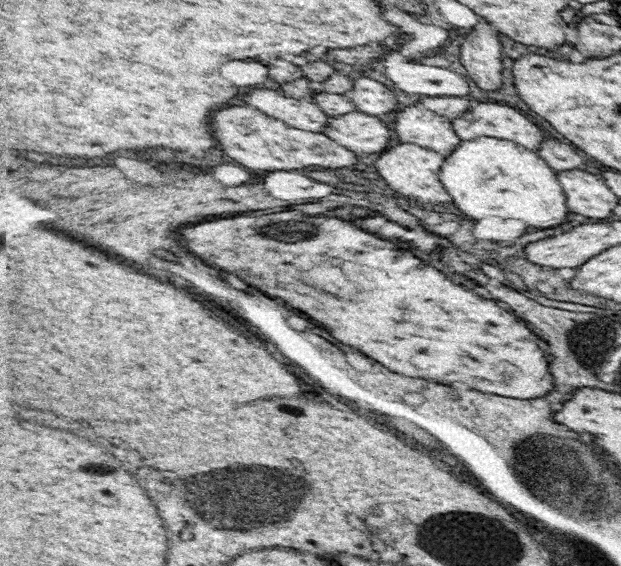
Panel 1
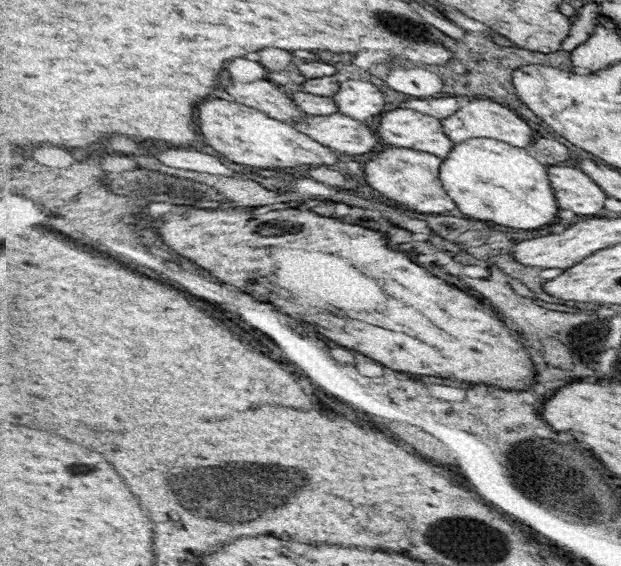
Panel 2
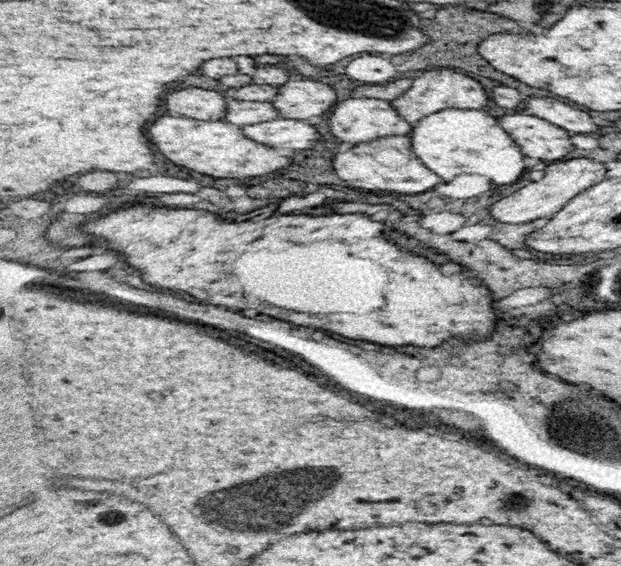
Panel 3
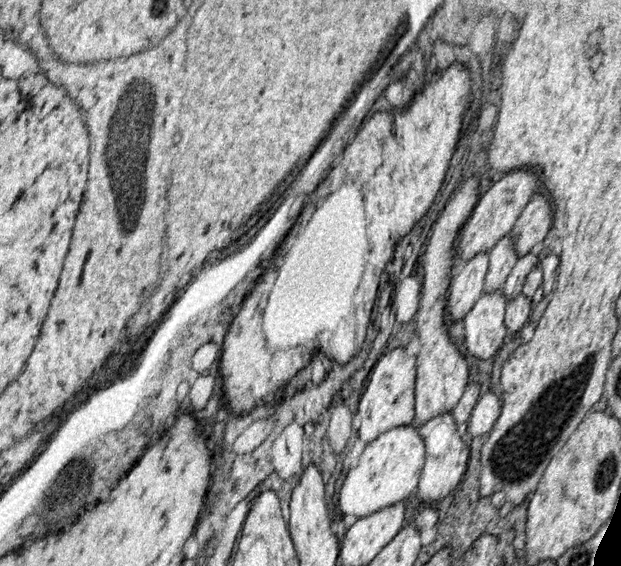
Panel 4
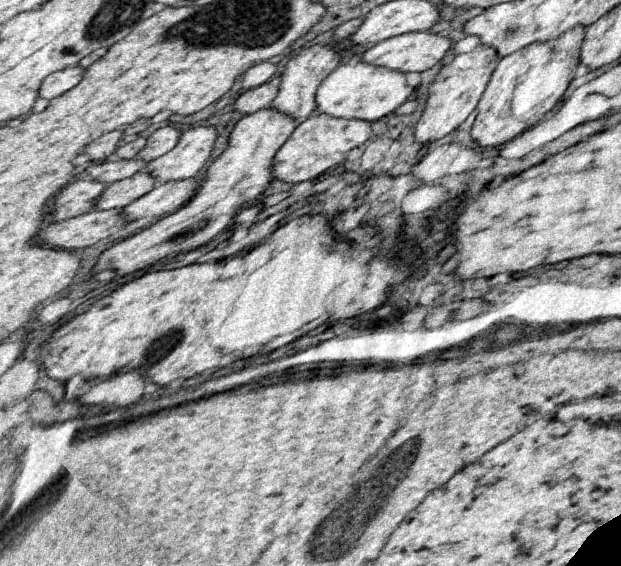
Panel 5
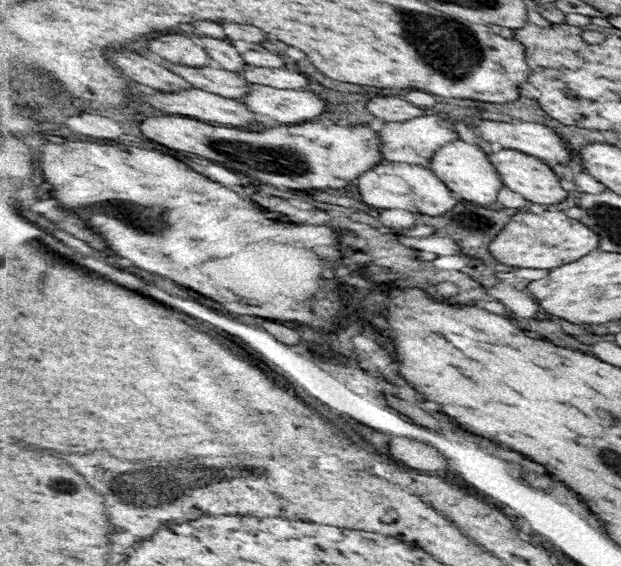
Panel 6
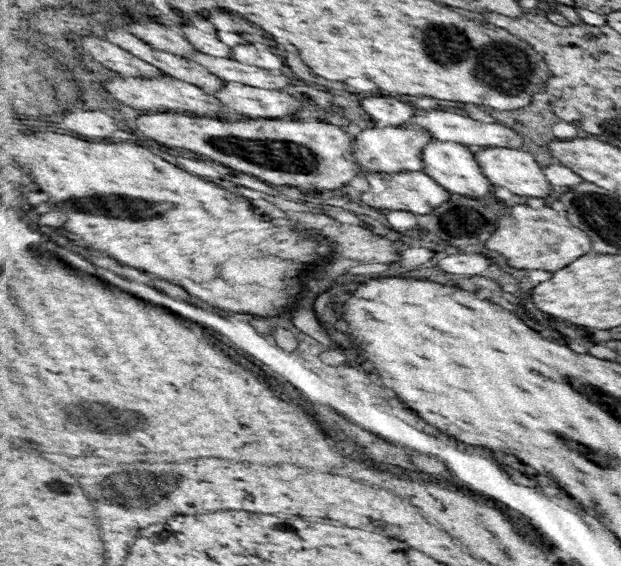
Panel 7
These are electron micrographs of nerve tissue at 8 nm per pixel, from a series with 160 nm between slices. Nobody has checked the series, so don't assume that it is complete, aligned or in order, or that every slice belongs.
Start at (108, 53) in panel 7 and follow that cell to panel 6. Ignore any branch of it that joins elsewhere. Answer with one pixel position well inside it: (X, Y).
(163, 78)

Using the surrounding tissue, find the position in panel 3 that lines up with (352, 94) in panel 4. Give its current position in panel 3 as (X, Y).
(119, 313)

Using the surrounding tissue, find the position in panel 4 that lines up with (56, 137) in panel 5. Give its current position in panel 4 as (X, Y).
(601, 241)

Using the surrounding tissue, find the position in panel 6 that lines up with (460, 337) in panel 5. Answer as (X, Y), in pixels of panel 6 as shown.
(384, 424)

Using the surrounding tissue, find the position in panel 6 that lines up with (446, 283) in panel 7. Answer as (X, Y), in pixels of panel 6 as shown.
(446, 283)

